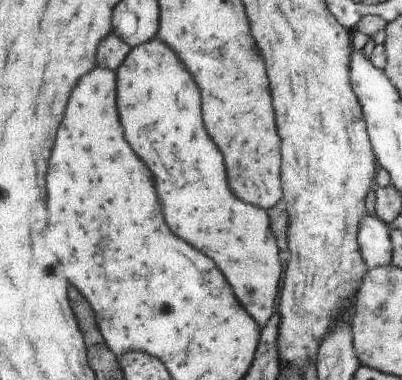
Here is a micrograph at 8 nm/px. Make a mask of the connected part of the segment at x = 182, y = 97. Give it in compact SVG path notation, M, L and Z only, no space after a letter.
M157 37L132 49L132 53L119 68L118 79L121 87L121 119L125 123L129 143L137 147L141 159L145 159L145 163L149 163L149 167L153 167L153 173L157 175L160 200L164 204L169 225L181 239L187 240L216 262L232 286L236 298L263 329L269 318L276 313L275 299L281 275L279 251L267 213L259 207L239 201L229 189L223 155L209 139L209 131L203 121L203 95L195 77L191 75L181 56L167 42Z

